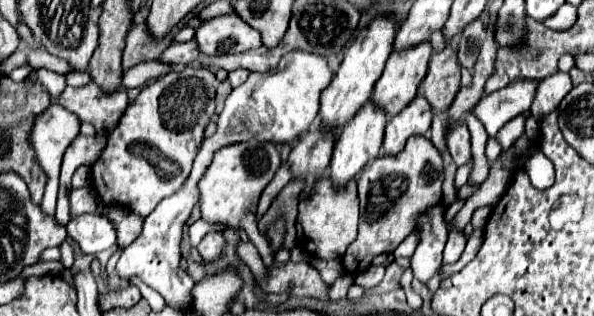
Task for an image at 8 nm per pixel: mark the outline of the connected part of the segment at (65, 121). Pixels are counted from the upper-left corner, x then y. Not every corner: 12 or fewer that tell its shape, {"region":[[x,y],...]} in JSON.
{"region":[[58,103],[36,117],[30,143],[48,175],[44,215],[56,209],[58,175],[80,119]]}

